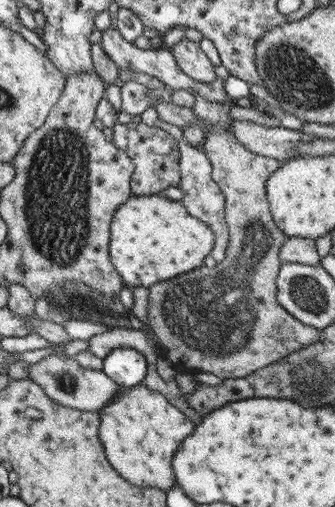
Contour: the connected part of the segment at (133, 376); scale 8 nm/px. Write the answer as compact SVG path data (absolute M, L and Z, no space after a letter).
M130 347L112 349L102 359L102 372L125 388L141 384L147 364L143 355Z

